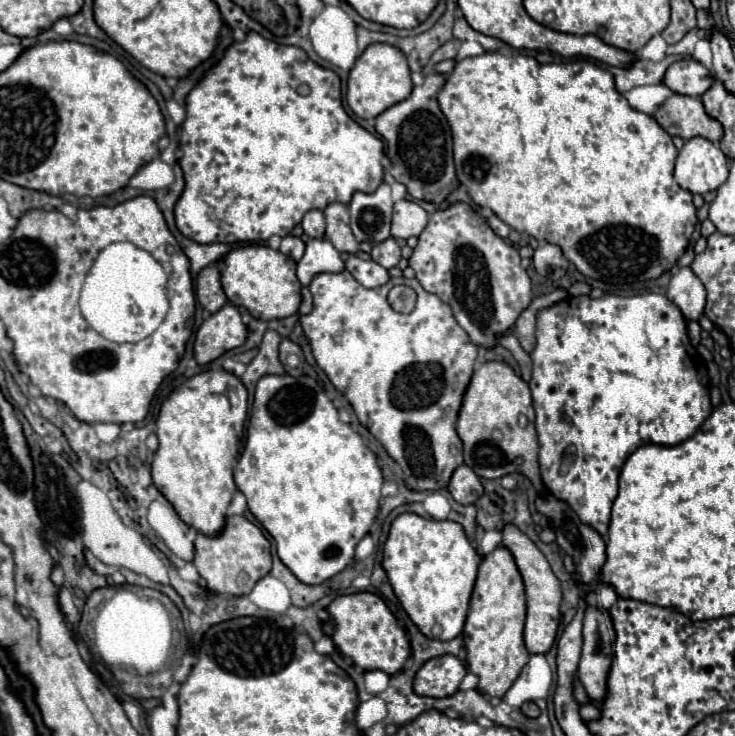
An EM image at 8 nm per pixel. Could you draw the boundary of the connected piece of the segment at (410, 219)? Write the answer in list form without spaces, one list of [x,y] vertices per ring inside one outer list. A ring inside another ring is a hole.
[[[398,201],[394,203],[392,217],[392,237],[408,239],[412,235],[420,235],[428,223],[428,213],[416,201]]]

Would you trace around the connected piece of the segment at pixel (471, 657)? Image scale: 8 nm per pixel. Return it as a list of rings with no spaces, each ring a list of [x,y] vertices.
[[[498,545],[488,553],[480,567],[476,585],[470,599],[470,609],[464,625],[464,645],[468,651],[468,669],[480,677],[478,689],[492,695],[504,697],[510,683],[520,675],[530,655],[524,647],[524,619],[526,619],[526,595],[522,575],[510,549]]]

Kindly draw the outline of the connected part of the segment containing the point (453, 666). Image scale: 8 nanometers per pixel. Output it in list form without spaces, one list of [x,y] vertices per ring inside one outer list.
[[[454,655],[434,657],[434,659],[426,661],[420,667],[420,671],[416,673],[416,677],[414,677],[414,691],[418,695],[426,695],[426,697],[448,697],[448,695],[458,691],[460,681],[464,679],[466,673],[468,673],[468,669],[466,669],[466,665],[458,657],[454,657]]]

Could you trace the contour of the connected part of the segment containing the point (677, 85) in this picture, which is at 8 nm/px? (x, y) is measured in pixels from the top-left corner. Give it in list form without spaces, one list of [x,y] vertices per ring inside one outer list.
[[[686,57],[682,61],[676,61],[668,67],[664,85],[668,85],[672,91],[680,95],[700,97],[712,87],[714,79],[710,69],[706,69],[702,63]]]

